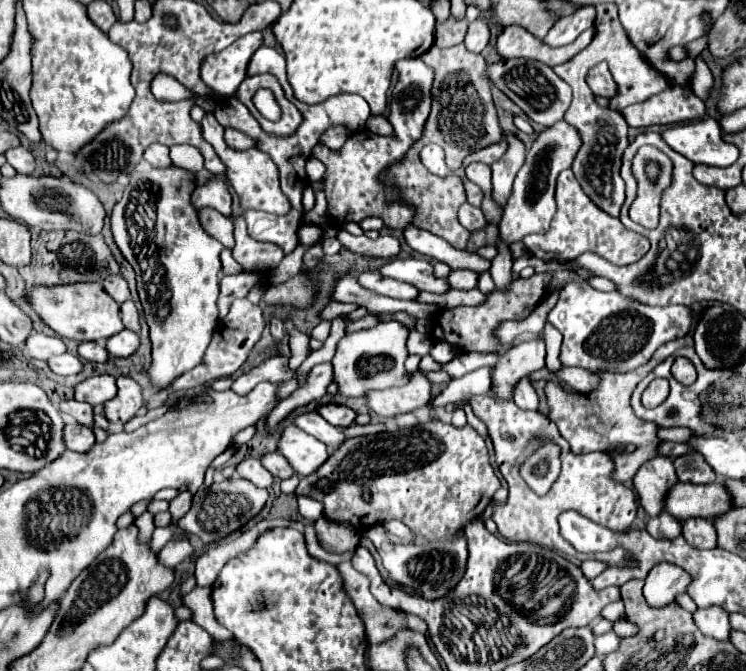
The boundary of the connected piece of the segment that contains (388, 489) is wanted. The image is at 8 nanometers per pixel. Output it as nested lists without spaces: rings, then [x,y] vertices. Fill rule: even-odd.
[[[429,421],[401,429],[397,433],[387,431],[381,435],[347,439],[319,471],[301,477],[295,495],[309,495],[321,501],[325,507],[323,515],[327,519],[337,523],[351,523],[355,529],[369,529],[377,523],[399,519],[409,525],[413,533],[425,533],[429,539],[447,539],[451,533],[457,533],[471,519],[475,519],[481,507],[485,511],[499,487],[501,481],[489,463],[485,441],[471,425],[453,427],[441,421]]]

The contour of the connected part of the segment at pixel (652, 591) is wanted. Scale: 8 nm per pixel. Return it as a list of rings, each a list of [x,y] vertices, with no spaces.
[[[663,561],[649,571],[643,595],[651,607],[665,607],[671,601],[675,601],[677,595],[687,593],[689,585],[691,585],[691,575],[685,569]]]

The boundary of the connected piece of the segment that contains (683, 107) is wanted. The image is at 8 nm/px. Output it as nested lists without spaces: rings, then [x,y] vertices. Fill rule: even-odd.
[[[667,87],[643,103],[625,107],[623,115],[631,127],[671,125],[701,119],[705,115],[705,103],[691,89]]]

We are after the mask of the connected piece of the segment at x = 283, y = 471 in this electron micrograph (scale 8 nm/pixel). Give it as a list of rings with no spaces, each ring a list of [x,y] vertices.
[[[265,453],[261,457],[261,463],[269,473],[273,473],[279,479],[289,479],[295,475],[293,467],[287,463],[287,459],[281,453]]]

